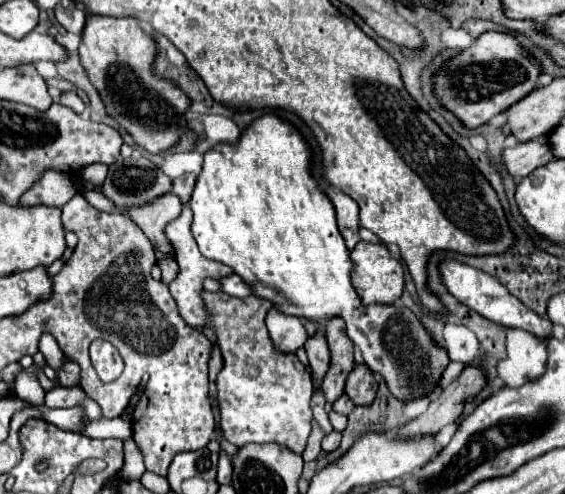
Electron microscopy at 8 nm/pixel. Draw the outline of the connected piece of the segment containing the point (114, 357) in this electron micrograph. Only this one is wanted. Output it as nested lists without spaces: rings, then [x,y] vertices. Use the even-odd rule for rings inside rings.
[[[93,340],[89,354],[101,382],[113,382],[123,372],[123,360],[119,360],[119,352],[115,352],[115,348],[105,340]]]

